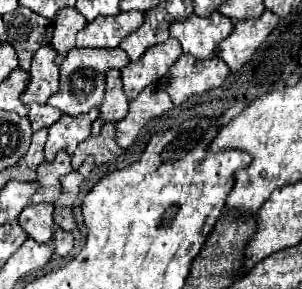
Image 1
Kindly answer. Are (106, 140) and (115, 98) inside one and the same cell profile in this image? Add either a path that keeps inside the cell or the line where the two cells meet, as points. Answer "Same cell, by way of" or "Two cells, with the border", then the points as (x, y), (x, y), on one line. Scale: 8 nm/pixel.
Two cells, with the border (91, 135), (100, 134), (102, 128), (104, 127), (104, 124), (116, 123)

